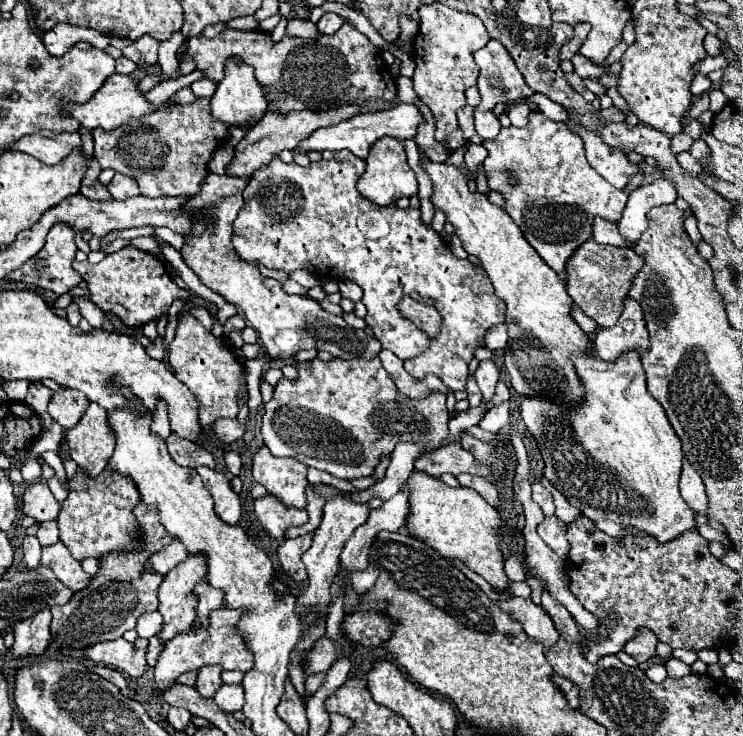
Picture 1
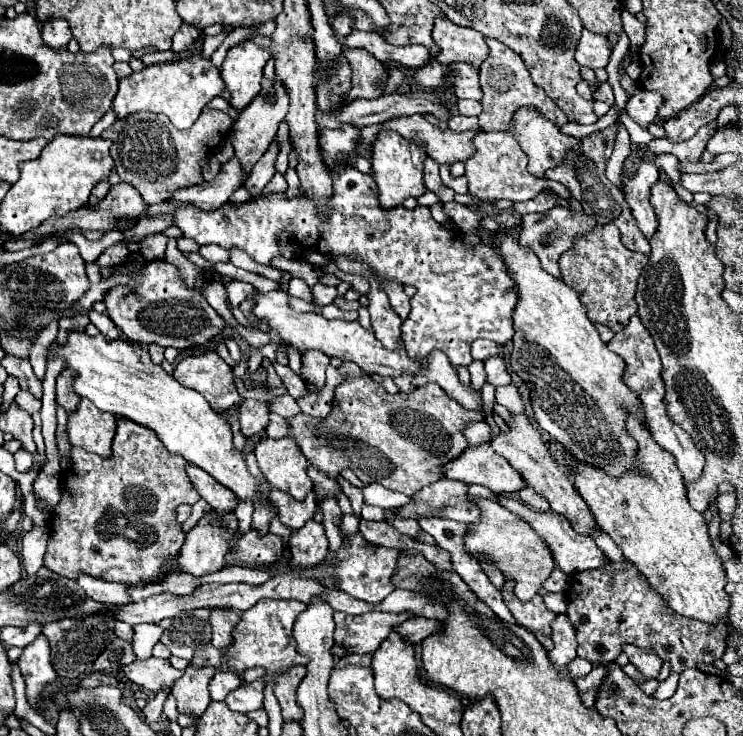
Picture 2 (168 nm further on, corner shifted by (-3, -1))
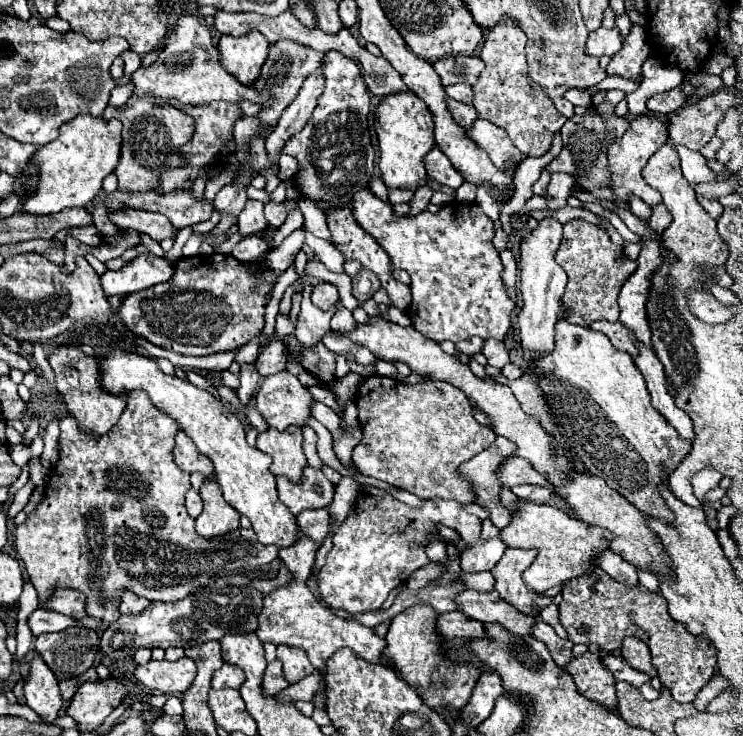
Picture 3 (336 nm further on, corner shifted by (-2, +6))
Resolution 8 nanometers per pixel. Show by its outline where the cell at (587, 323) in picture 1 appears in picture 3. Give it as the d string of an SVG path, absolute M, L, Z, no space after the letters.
M594 321L590 327L596 329L596 331L600 331L600 333L606 333L608 339L612 341L612 345L618 347L620 351L626 351L626 353L630 353L632 357L636 355L636 347L634 347L634 343L632 343L636 337L634 337L634 333L632 333L628 327L624 327L622 323Z

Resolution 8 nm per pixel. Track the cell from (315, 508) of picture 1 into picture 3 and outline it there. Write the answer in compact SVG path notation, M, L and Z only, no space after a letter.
M136 391L136 393L128 395L128 403L126 403L126 409L122 411L120 421L106 435L102 435L100 439L94 439L92 435L84 435L78 429L76 421L72 417L60 419L60 459L54 465L54 469L50 471L50 475L48 475L48 483L46 483L46 489L44 489L44 501L38 505L38 509L32 515L28 515L26 523L18 525L18 529L16 529L16 539L18 539L16 541L16 551L20 553L20 557L22 557L24 565L26 565L26 571L30 575L30 581L34 583L34 587L38 591L38 599L46 599L54 585L74 587L74 589L82 591L86 595L86 611L88 611L88 615L98 617L98 619L104 621L104 627L98 629L98 633L102 633L112 621L116 621L120 617L120 615L116 615L116 605L120 603L120 595L126 589L134 591L136 595L146 597L148 601L172 601L174 603L174 601L186 599L186 595L190 595L198 587L206 585L214 575L222 575L222 573L228 573L228 571L264 567L264 565L270 565L276 559L278 547L262 545L256 539L252 529L236 529L232 533L226 533L226 535L220 535L220 537L214 537L214 539L198 537L198 533L194 531L194 519L186 513L186 507L184 507L184 493L190 489L190 473L184 473L174 463L174 453L172 451L174 451L176 433L178 433L178 425L174 423L174 419L170 419L168 415L162 415L142 391Z

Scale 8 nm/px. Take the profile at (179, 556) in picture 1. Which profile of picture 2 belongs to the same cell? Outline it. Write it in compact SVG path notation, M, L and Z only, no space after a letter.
M201 498L201 500L199 500L199 502L195 502L191 508L193 508L193 510L191 510L189 520L183 524L183 530L185 530L185 532L189 532L189 530L199 522L199 518L205 514L205 510L207 510L209 506L207 506L207 502Z

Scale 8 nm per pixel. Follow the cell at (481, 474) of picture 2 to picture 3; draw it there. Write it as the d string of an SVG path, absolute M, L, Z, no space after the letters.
M510 457L498 471L496 471L500 483L504 487L514 487L514 485L548 485L546 479L534 471L534 467L530 463L526 463L526 459L520 457Z

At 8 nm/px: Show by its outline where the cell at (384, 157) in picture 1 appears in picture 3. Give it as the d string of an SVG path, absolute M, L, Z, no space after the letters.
M394 93L386 97L376 109L376 135L380 147L380 173L388 189L410 189L416 191L426 183L424 157L436 145L434 143L434 125L432 113L422 99L414 93Z

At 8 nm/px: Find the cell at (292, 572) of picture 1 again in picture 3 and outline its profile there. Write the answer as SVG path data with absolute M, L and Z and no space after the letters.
M308 509L296 517L296 523L302 535L314 539L314 543L322 543L324 537L328 535L330 515L328 509Z

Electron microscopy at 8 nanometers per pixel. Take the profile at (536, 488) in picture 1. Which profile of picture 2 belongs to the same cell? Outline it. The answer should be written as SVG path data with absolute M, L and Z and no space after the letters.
M529 486L519 492L519 498L521 498L527 506L531 506L531 508L535 508L535 510L539 510L539 512L549 512L549 502L547 502L547 498L539 496L539 494L537 494L535 490L531 490Z

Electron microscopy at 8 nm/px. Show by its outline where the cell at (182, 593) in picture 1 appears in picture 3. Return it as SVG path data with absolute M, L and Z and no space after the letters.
M206 479L200 497L204 501L202 513L196 517L196 531L200 537L220 537L240 527L240 515L222 499L222 491L214 479Z

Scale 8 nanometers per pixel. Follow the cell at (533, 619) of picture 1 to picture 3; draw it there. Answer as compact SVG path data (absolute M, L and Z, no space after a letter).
M508 549L500 563L494 565L490 571L496 579L496 591L500 593L506 603L512 607L518 607L518 611L526 611L526 615L534 615L548 607L552 603L552 597L540 595L530 591L522 581L522 571L532 565L536 559L536 551L524 551L524 549Z

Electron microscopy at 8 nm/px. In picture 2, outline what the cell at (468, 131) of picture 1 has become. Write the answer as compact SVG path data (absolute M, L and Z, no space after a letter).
M457 100L457 112L461 116L477 116L481 110L481 104L477 100Z

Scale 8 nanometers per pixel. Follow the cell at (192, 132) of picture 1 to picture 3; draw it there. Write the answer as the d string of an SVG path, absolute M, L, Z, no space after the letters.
M132 95L128 103L116 111L116 119L122 123L120 163L114 171L118 177L118 191L152 191L158 187L162 171L186 165L182 145L192 139L194 119L184 111L170 105L158 107L154 99L138 99Z

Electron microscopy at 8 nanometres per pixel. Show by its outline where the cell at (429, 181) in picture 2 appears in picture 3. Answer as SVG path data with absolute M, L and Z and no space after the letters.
M422 185L420 189L416 189L416 193L414 193L412 201L410 201L410 205L412 205L410 215L416 215L416 213L424 211L426 205L430 203L430 197L432 197L432 195L434 195L434 189L432 189L430 185Z

